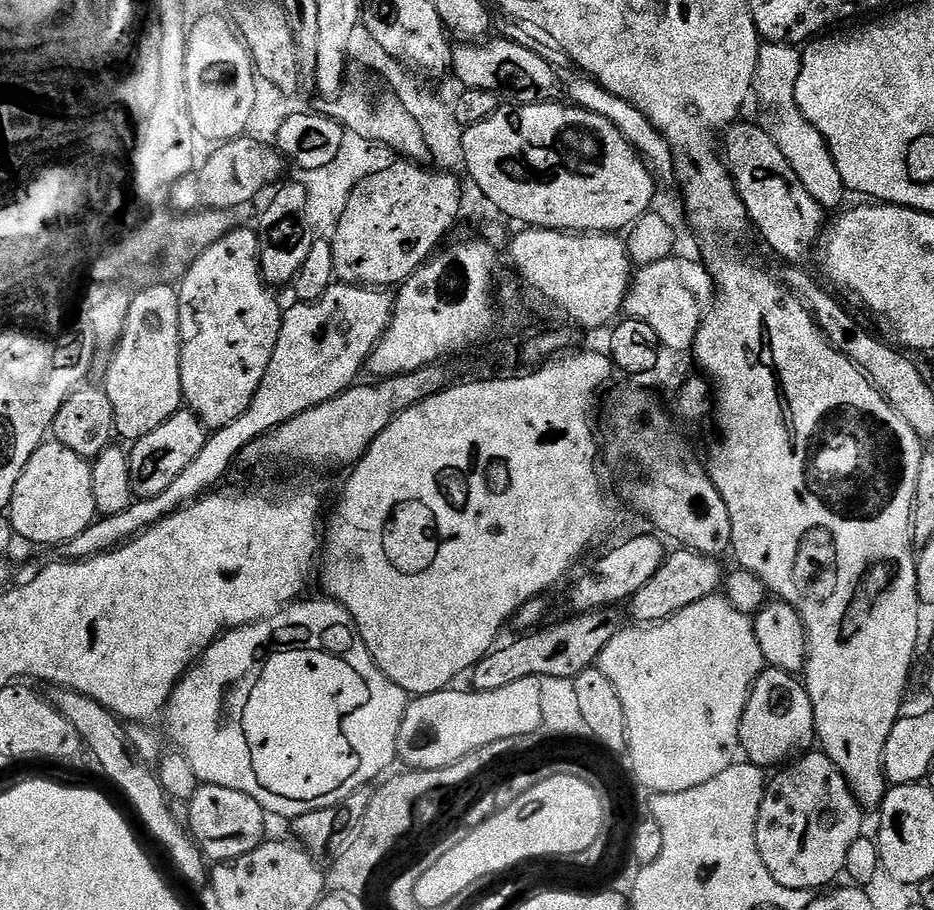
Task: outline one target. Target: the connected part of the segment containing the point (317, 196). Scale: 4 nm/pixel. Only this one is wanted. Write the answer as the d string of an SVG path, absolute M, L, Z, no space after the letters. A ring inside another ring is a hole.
M345 131L342 143L338 148L338 155L329 165L301 173L300 182L307 191L305 214L312 238L315 240L331 239L338 222L341 221L342 214L345 213L350 194L357 185L362 183L365 178L394 166L397 159L396 152L385 144L374 143L360 134Z

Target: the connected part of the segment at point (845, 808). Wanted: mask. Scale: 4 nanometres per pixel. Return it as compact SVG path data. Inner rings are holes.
M809 751L776 774L767 781L758 810L758 854L762 854L762 862L766 862L774 882L794 890L827 889L831 880L842 876L850 846L865 831L865 809L854 798L838 766L823 751Z

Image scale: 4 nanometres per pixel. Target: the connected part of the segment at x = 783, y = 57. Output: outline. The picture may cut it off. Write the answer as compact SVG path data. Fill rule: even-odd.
M761 43L756 67L754 100L764 107L763 127L767 129L783 157L793 167L800 184L810 192L825 210L839 209L846 197L842 174L838 174L834 158L818 130L802 114L796 104L798 74L802 70L800 61L802 52L799 47L790 44Z

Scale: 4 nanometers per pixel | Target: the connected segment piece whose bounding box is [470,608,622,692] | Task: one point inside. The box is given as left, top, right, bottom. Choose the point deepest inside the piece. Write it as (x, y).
(560, 652)

